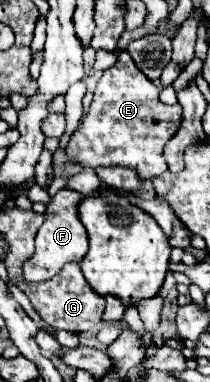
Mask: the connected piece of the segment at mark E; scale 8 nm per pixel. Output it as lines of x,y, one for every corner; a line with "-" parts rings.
120,50
116,64
104,70
98,80
90,112
80,122
80,130
72,134
66,154
84,168
124,166
136,170
142,180
152,180
166,172
162,148
180,128
180,120
180,104
162,104
158,100
158,86
136,68
126,50

